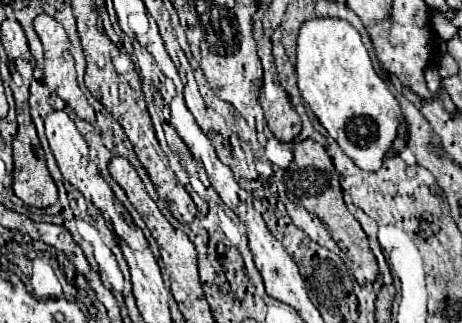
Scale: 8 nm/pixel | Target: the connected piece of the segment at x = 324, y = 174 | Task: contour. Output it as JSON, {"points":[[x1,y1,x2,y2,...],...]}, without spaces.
{"points":[[305,139,301,143,295,145,293,149,293,163,289,165,289,169,285,171,285,185,287,185,287,197,293,203,303,205,309,213,317,215,327,231,331,233,333,241,339,245,339,249,351,259,353,263,353,275,359,281,359,285,365,283,373,283,377,277,377,261,375,255,369,249,369,241,365,231,361,229,359,221,347,211,345,203,343,203,343,195,341,195,341,187,339,187,339,175,333,167,333,161,329,159,325,147,313,139]]}

